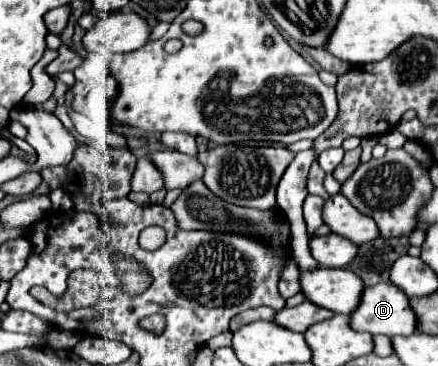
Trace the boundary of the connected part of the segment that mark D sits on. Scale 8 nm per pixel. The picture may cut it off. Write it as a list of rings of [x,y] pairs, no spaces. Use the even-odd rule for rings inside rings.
[[[379,284],[363,290],[363,298],[359,308],[351,314],[351,328],[357,332],[369,332],[369,334],[383,334],[389,338],[395,336],[411,336],[415,334],[415,312],[411,310],[411,302],[407,294],[403,294],[395,284]]]

